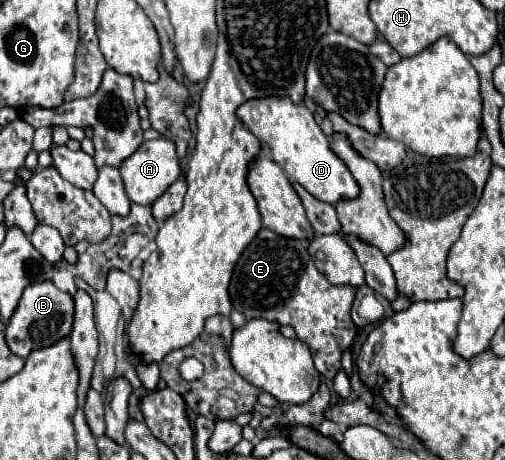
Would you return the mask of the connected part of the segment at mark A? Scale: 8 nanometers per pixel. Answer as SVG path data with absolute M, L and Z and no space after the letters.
M164 137L154 141L144 141L138 147L138 151L120 165L120 173L122 173L122 181L126 185L126 195L130 197L130 201L140 205L152 205L182 173L178 155L176 155L176 145Z

